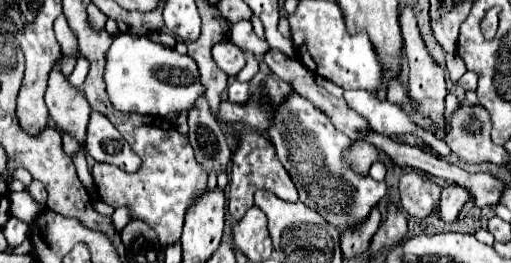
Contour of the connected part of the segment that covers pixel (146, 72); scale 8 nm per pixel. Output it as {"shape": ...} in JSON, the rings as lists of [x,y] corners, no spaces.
{"shape":[[[117,35],[107,51],[105,85],[111,105],[121,113],[141,113],[155,117],[169,117],[187,111],[203,87],[199,85],[199,71],[191,57],[179,55],[175,49],[163,47],[137,35]]]}

